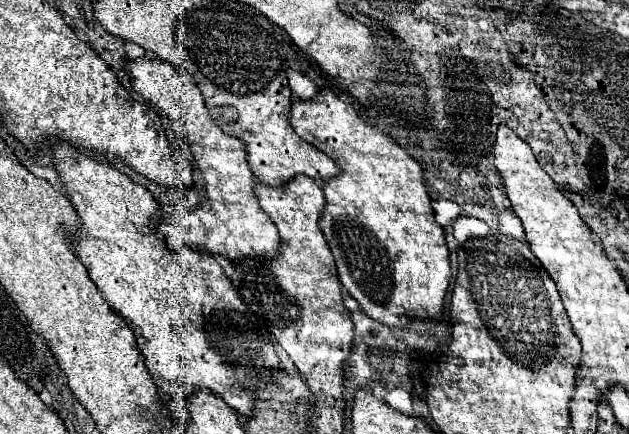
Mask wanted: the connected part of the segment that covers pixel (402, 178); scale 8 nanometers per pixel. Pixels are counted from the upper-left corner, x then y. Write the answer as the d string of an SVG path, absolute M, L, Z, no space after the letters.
M319 88L311 100L291 100L289 120L295 132L321 152L325 152L339 168L339 176L323 180L325 208L319 216L321 230L335 258L341 284L359 302L361 310L385 326L401 328L411 316L439 318L443 298L451 280L449 250L443 228L433 218L431 198L425 190L423 170L389 134L367 126L353 106L339 100L329 88Z

